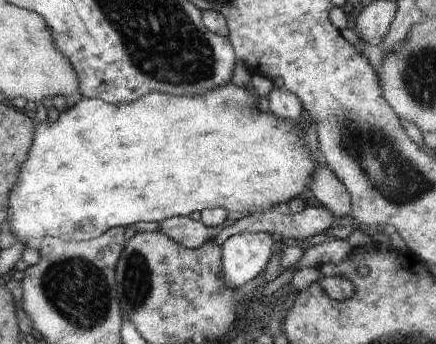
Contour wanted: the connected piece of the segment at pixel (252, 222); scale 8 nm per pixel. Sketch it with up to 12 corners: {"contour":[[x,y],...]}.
{"contour":[[323,206],[294,214],[247,214],[220,227],[221,245],[235,234],[267,232],[287,242],[313,237],[333,225]]}

